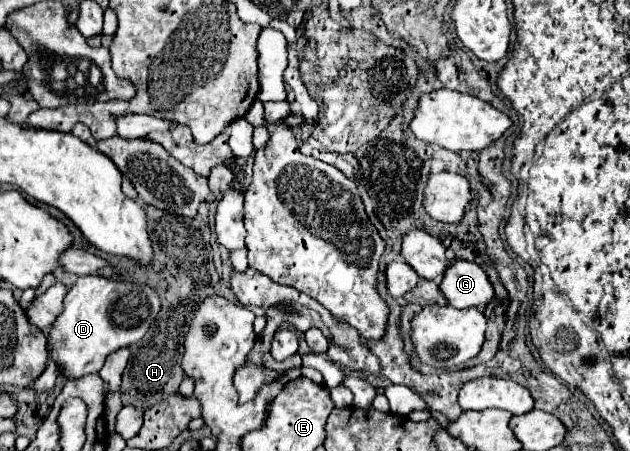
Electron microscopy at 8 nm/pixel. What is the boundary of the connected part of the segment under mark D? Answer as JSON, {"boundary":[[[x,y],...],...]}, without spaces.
{"boundary":[[[86,274],[76,280],[64,300],[64,312],[50,326],[50,352],[68,378],[94,374],[102,368],[108,354],[120,346],[132,346],[144,338],[160,312],[158,292],[144,284],[108,280],[98,274]]]}

